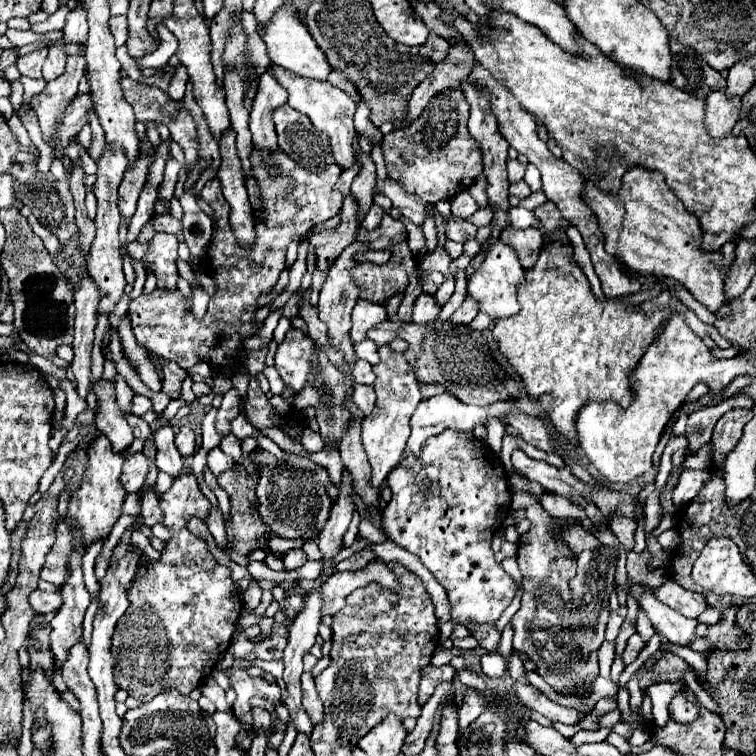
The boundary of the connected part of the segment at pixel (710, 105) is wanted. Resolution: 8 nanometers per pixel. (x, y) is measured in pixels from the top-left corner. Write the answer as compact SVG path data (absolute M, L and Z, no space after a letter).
M712 92L706 98L706 128L712 138L724 138L736 126L740 116L740 98L726 98L726 92Z

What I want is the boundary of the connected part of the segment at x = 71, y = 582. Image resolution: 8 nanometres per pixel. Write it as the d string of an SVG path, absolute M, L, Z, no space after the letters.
M74 552L72 554L72 564L70 564L70 576L64 588L60 590L62 594L62 608L50 622L52 634L50 634L50 652L54 658L62 664L68 658L68 650L80 640L82 636L82 620L84 612L90 604L88 590L82 580L82 556L84 552Z

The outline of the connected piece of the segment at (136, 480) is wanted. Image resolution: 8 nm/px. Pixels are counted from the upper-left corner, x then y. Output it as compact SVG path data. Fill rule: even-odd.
M136 452L130 458L126 458L120 474L120 484L124 486L126 492L138 492L144 486L144 476L148 472L148 466L150 460L142 452Z

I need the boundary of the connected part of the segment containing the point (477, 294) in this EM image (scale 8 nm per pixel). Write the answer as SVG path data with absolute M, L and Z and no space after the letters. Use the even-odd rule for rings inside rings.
M500 240L486 242L486 246L488 246L488 250L486 250L484 264L480 266L480 270L476 274L470 276L468 296L472 296L478 302L480 312L488 314L496 322L500 318L508 318L508 316L514 316L516 312L520 312L520 304L516 300L516 288L524 282L524 270L520 268L516 252L512 252L512 248L508 248Z

